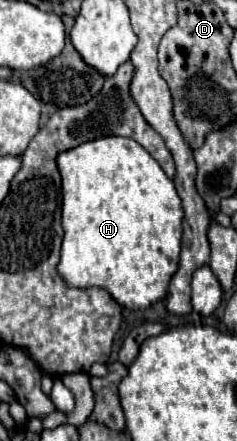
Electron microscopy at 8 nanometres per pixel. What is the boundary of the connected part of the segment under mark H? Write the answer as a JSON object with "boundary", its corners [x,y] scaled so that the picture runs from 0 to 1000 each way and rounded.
{"boundary":[[[430,308],[430,313],[405,313],[405,317],[354,322],[321,336],[253,345],[236,363],[245,363],[245,385],[262,395],[262,440],[270,440],[270,458],[262,458],[270,544],[262,544],[262,585],[253,585],[253,599],[245,599],[245,617],[270,630],[270,639],[287,649],[312,649],[312,653],[380,653],[380,649],[447,653],[498,680],[498,689],[515,689],[532,698],[616,698],[616,694],[650,689],[658,680],[692,676],[709,639],[717,639],[726,621],[743,617],[751,590],[759,590],[759,540],[768,540],[776,476],[768,476],[768,458],[743,440],[734,413],[692,395],[675,372],[574,317],[523,313],[523,308]]]}

